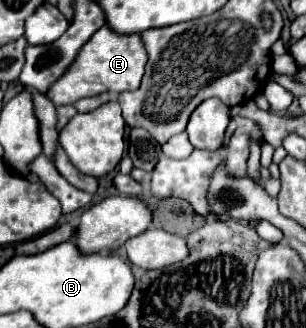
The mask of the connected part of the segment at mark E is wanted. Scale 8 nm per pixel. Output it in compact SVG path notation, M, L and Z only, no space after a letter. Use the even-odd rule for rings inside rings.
M105 24L81 48L73 66L67 70L65 76L61 76L49 88L47 96L49 100L53 100L55 106L63 106L63 104L73 104L79 98L87 98L101 92L121 94L125 90L137 90L145 72L145 64L147 64L147 50L141 40L141 34L119 34Z

